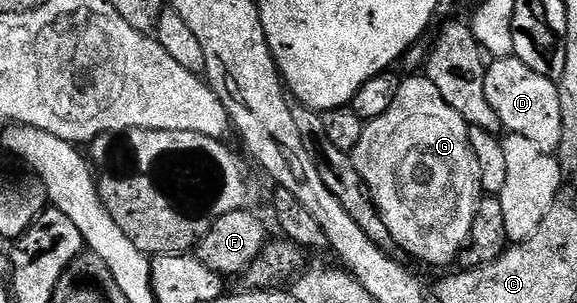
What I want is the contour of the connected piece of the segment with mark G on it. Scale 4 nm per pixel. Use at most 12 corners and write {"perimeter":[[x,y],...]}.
{"perimeter":[[402,81],[351,155],[397,250],[456,263],[483,197],[468,122]]}

